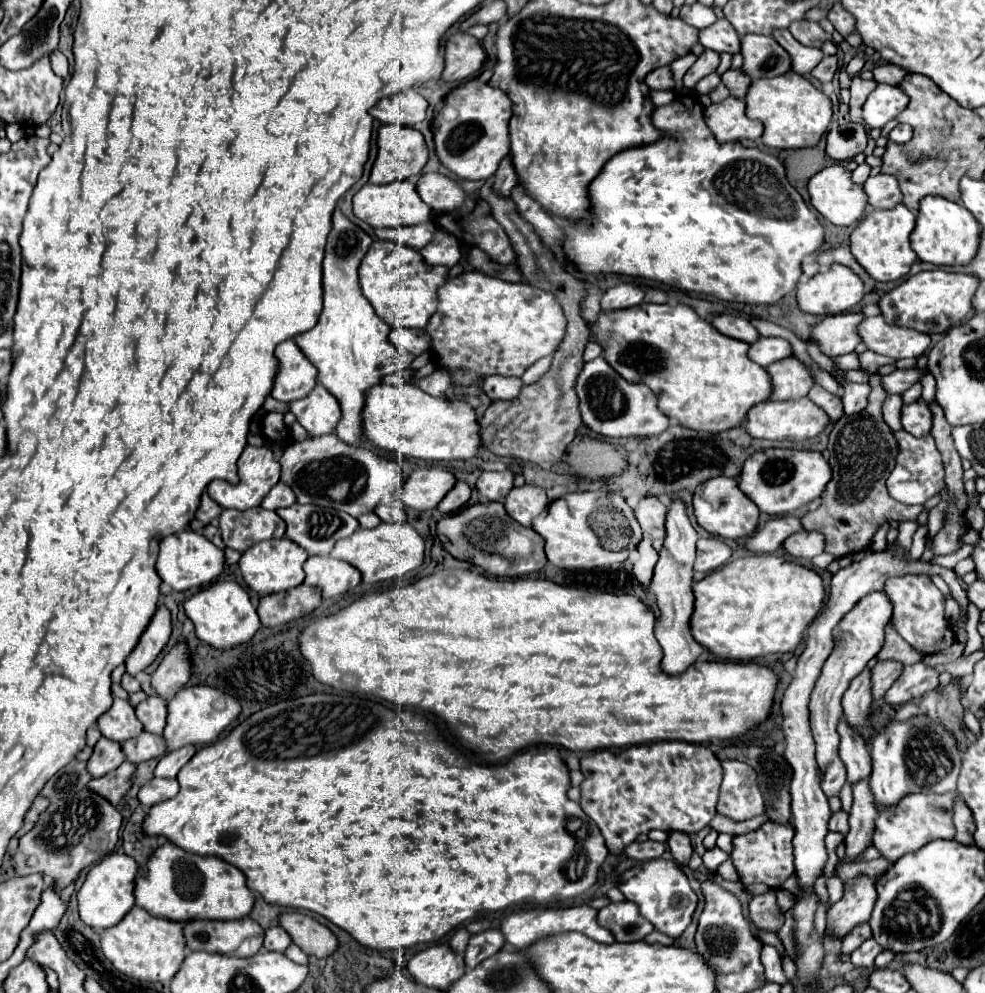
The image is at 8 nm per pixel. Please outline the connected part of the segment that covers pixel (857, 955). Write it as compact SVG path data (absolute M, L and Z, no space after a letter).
M870 938L852 952L852 964L856 968L874 968L874 958L878 952L882 952L882 948L874 942L874 938Z

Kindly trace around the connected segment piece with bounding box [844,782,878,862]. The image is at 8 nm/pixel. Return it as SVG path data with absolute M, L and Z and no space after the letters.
M858 782L854 786L854 804L850 810L850 832L844 840L846 844L846 862L858 856L866 846L872 844L872 830L878 810L874 810L874 802L870 802L870 788L866 782Z

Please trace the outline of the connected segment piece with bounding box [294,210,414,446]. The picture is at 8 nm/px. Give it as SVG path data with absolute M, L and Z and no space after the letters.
M340 210L334 212L332 232L326 244L326 256L322 266L322 288L324 288L324 308L318 324L296 336L296 344L308 356L308 360L318 368L318 382L340 402L342 420L338 424L336 436L346 444L356 446L362 438L362 410L366 404L366 390L370 386L382 384L382 378L408 368L414 354L398 354L396 346L390 342L390 326L378 318L370 302L362 298L358 284L358 266L366 256L372 238L352 224Z

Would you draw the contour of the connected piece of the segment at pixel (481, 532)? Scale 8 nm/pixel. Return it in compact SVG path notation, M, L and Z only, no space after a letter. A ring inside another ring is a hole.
M502 502L474 504L462 512L450 514L436 524L436 534L448 554L456 560L464 560L484 568L490 576L520 578L538 572L546 564L542 536L532 528L524 528L514 522L504 510Z

